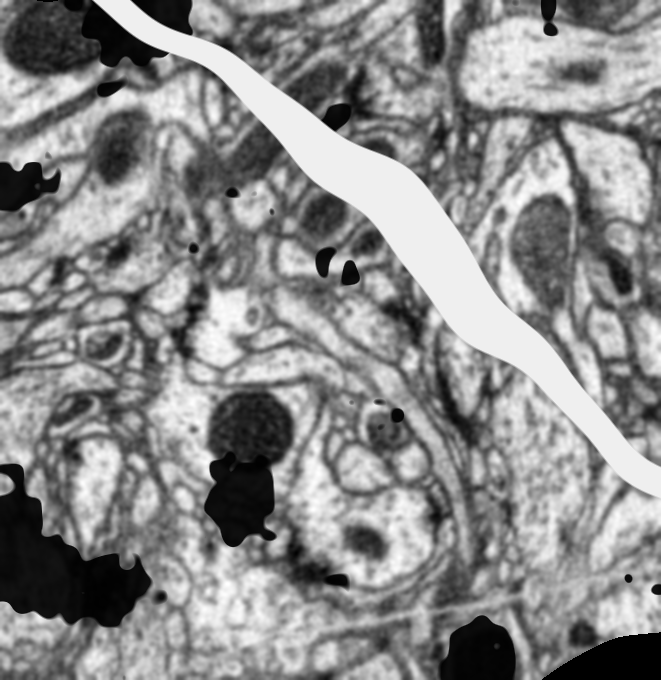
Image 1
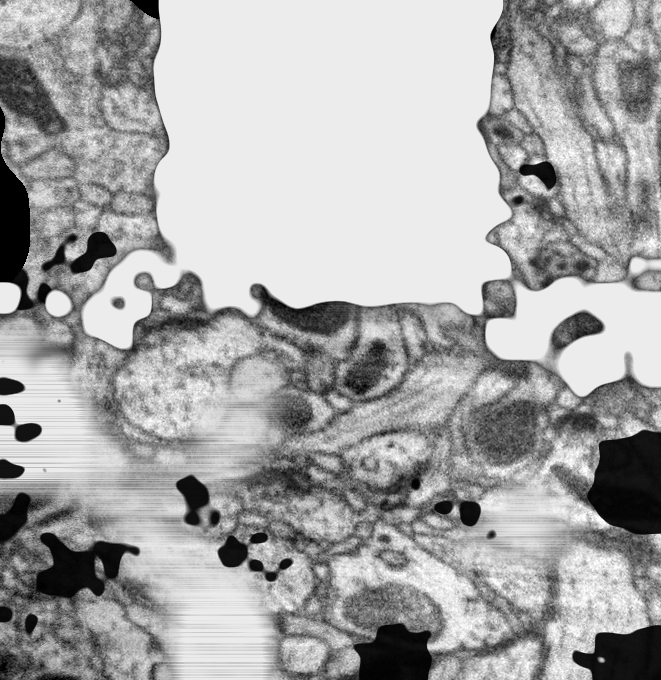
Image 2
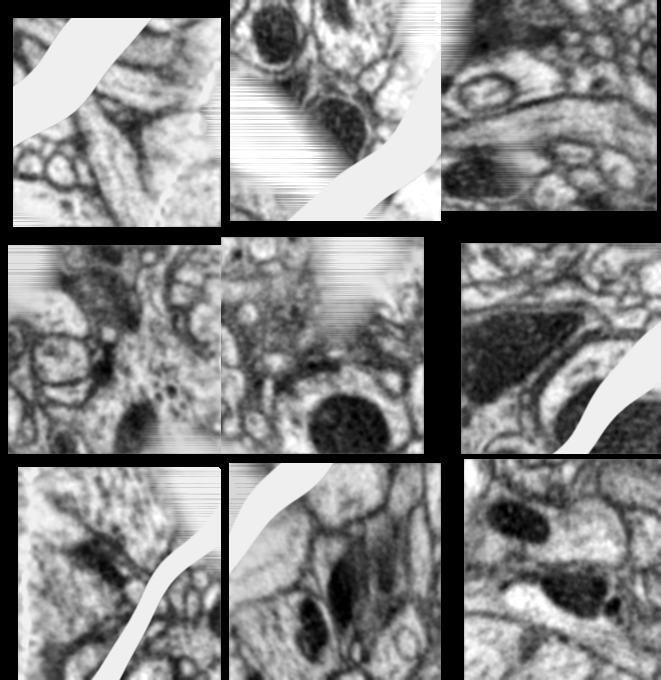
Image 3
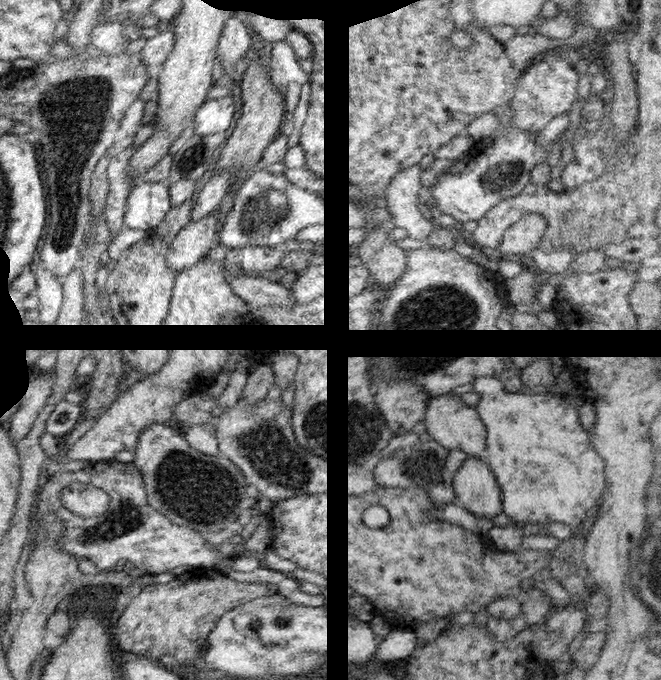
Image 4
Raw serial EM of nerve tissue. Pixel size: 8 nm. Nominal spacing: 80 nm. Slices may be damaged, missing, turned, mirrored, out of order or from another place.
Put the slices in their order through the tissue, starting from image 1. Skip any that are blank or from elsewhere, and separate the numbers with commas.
1, 2, 4, 3

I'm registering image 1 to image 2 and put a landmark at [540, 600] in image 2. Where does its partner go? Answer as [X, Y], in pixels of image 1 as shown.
[521, 118]

